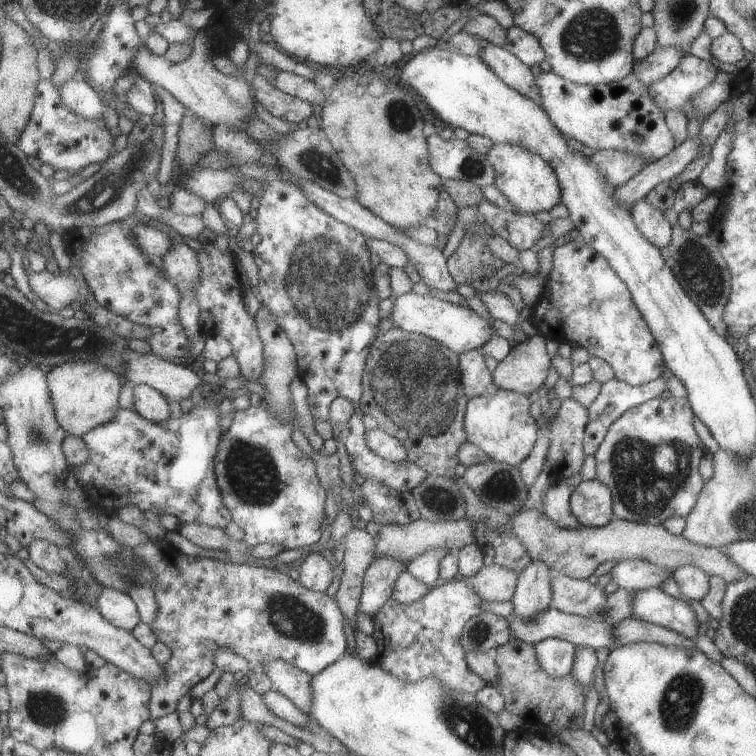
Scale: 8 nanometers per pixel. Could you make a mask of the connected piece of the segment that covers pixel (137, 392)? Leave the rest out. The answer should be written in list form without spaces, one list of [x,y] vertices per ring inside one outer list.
[[[149,385],[133,387],[133,406],[141,416],[147,417],[150,421],[164,423],[171,418],[169,399]]]

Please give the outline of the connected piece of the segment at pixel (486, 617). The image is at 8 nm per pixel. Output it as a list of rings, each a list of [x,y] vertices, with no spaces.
[[[483,611],[464,624],[460,642],[466,656],[467,653],[492,653],[511,637],[505,617]]]

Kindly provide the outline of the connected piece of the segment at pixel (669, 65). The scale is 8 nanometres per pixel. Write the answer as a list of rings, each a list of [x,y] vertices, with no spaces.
[[[657,45],[643,60],[634,61],[631,74],[639,78],[645,86],[650,85],[671,72],[683,55],[684,52],[679,47]]]

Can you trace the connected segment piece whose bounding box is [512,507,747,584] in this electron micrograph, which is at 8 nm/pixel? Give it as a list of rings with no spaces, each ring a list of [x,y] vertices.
[[[528,507],[527,510],[518,512],[512,518],[513,532],[523,543],[530,560],[544,562],[544,565],[557,573],[572,579],[586,579],[593,574],[599,564],[606,560],[622,561],[642,560],[663,567],[673,572],[679,565],[694,564],[705,574],[718,576],[726,584],[744,577],[745,571],[732,563],[720,547],[708,547],[684,539],[678,531],[669,532],[663,524],[648,525],[634,523],[614,517],[604,527],[583,527],[566,529],[551,522],[544,514],[541,515]]]

